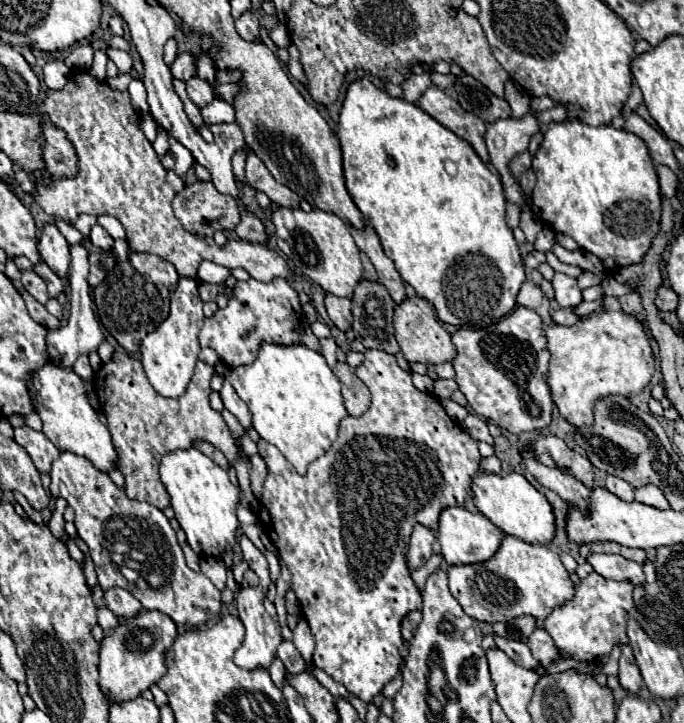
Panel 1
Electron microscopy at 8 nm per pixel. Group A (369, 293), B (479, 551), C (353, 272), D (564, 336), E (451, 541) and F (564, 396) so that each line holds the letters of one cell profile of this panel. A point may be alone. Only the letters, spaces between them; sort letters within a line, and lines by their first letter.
A
B E
C
D F

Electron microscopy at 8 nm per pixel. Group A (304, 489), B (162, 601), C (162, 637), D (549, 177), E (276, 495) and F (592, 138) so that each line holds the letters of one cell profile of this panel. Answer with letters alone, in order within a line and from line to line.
A E
B
C
D F

